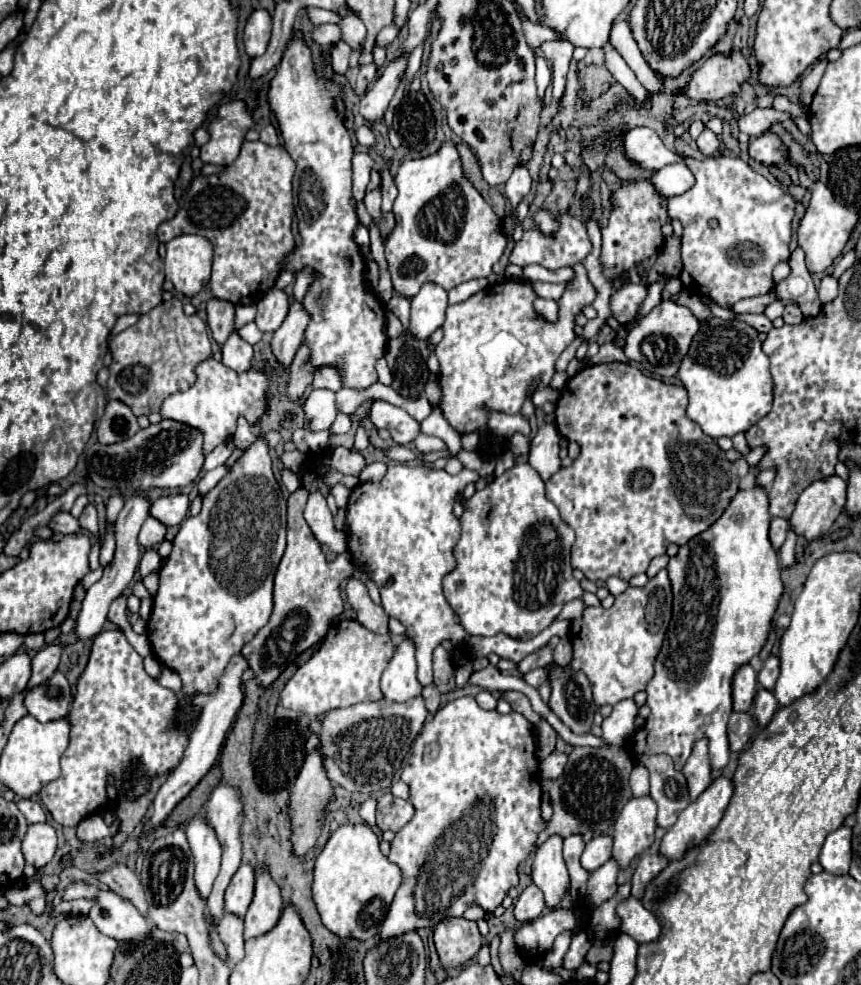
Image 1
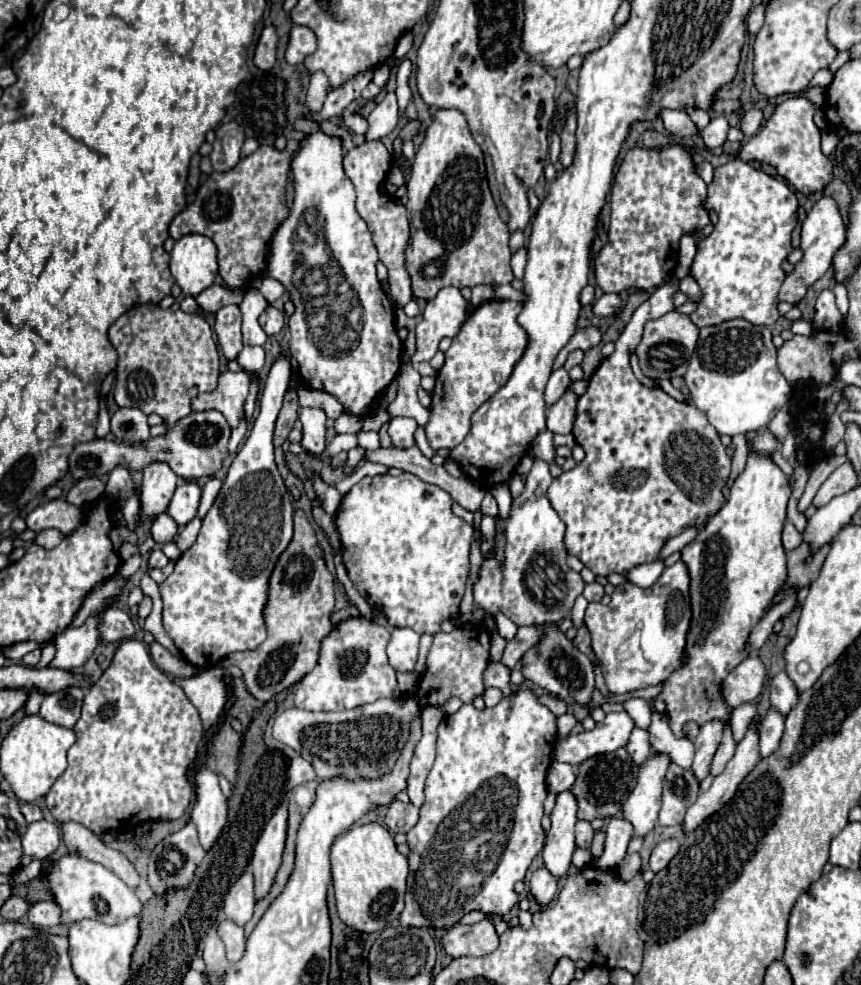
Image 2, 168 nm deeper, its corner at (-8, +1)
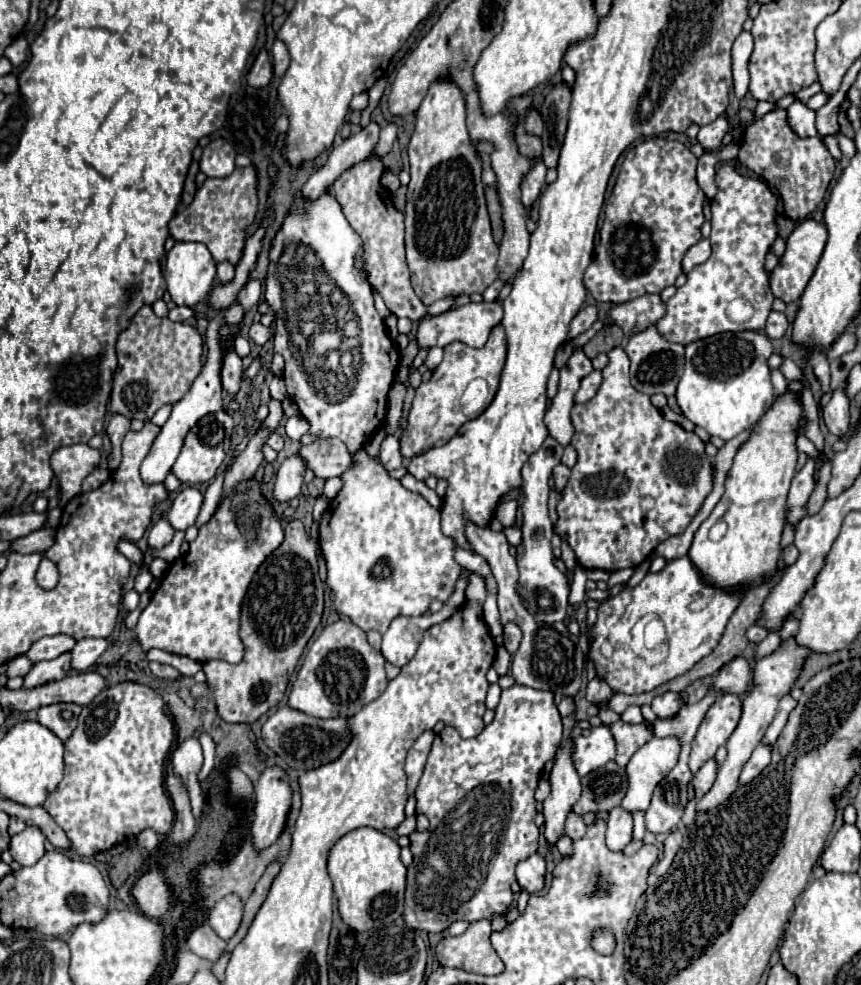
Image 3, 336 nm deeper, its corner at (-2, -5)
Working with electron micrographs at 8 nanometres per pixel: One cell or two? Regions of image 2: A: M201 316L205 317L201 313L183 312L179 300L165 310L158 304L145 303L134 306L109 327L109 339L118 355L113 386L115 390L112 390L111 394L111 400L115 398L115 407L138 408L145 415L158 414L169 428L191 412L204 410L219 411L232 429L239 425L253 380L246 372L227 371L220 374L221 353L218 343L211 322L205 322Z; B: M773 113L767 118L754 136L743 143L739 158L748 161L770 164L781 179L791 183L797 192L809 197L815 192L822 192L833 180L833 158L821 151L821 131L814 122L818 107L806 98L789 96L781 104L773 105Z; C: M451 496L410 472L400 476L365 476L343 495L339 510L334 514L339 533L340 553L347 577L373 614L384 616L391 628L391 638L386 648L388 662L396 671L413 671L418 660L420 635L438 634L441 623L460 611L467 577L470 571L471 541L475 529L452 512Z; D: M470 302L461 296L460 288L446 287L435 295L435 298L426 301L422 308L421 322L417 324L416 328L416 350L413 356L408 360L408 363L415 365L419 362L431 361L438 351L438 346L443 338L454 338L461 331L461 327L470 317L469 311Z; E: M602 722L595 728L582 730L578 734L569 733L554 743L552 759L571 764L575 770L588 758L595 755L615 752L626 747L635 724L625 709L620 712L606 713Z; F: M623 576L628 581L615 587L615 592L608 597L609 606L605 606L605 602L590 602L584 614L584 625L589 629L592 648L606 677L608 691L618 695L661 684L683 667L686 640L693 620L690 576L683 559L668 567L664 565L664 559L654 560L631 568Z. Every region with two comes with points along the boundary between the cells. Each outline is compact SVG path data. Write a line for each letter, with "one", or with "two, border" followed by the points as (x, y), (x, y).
A: two, border (220, 374), (217, 384), (213, 389), (199, 393), (191, 401), (190, 406), (193, 411)
B: one
C: two, border (395, 628), (408, 626), (419, 635)
D: one
E: one
F: two, border (666, 567), (650, 587), (640, 587), (628, 581)

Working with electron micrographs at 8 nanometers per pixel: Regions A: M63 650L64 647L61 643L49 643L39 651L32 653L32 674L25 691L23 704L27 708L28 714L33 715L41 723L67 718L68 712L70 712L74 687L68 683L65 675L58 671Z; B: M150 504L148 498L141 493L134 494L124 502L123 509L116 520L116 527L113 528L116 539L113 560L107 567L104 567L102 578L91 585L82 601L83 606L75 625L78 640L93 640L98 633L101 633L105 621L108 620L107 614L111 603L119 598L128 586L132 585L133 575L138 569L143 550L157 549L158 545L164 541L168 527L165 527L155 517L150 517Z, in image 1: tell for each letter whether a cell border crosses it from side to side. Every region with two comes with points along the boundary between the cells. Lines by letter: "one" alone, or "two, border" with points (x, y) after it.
A: two, border (57, 670), (47, 680), (28, 688)
B: two, border (149, 515), (142, 523), (137, 536), (138, 545), (143, 549)

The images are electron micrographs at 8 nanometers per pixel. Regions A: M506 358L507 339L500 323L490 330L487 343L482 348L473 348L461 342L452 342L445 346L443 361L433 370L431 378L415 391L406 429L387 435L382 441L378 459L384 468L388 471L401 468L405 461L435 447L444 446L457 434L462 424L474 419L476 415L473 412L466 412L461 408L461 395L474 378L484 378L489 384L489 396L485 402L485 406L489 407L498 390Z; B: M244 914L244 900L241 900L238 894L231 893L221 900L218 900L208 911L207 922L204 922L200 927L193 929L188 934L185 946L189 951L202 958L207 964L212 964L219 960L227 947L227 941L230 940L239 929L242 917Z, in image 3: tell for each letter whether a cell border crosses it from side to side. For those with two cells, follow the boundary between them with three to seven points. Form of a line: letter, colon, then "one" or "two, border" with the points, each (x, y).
A: two, border (399, 433), (399, 451), (405, 460)
B: two, border (207, 922), (216, 933), (226, 941)

